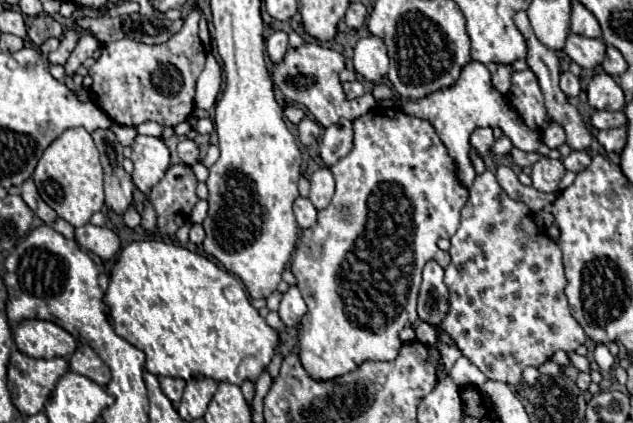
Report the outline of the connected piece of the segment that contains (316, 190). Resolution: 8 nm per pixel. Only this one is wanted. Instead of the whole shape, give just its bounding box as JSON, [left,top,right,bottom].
[310,167,334,209]

